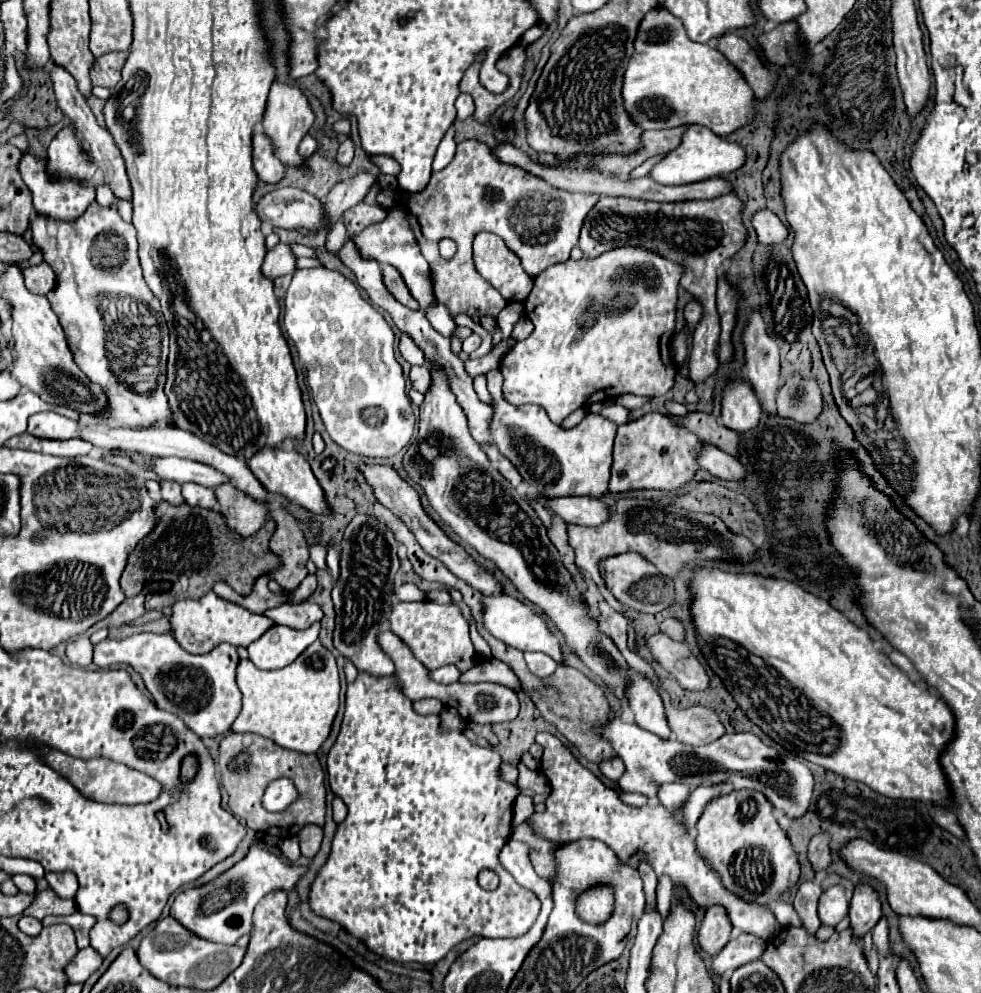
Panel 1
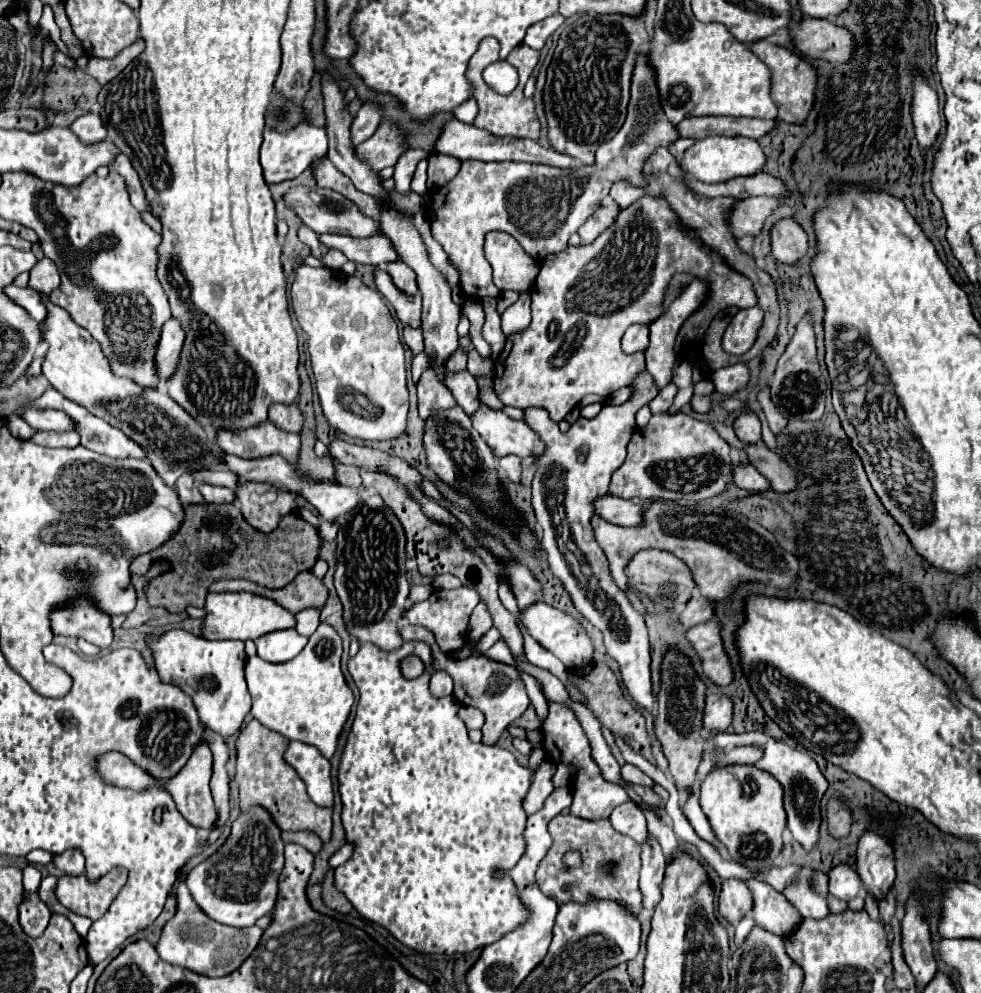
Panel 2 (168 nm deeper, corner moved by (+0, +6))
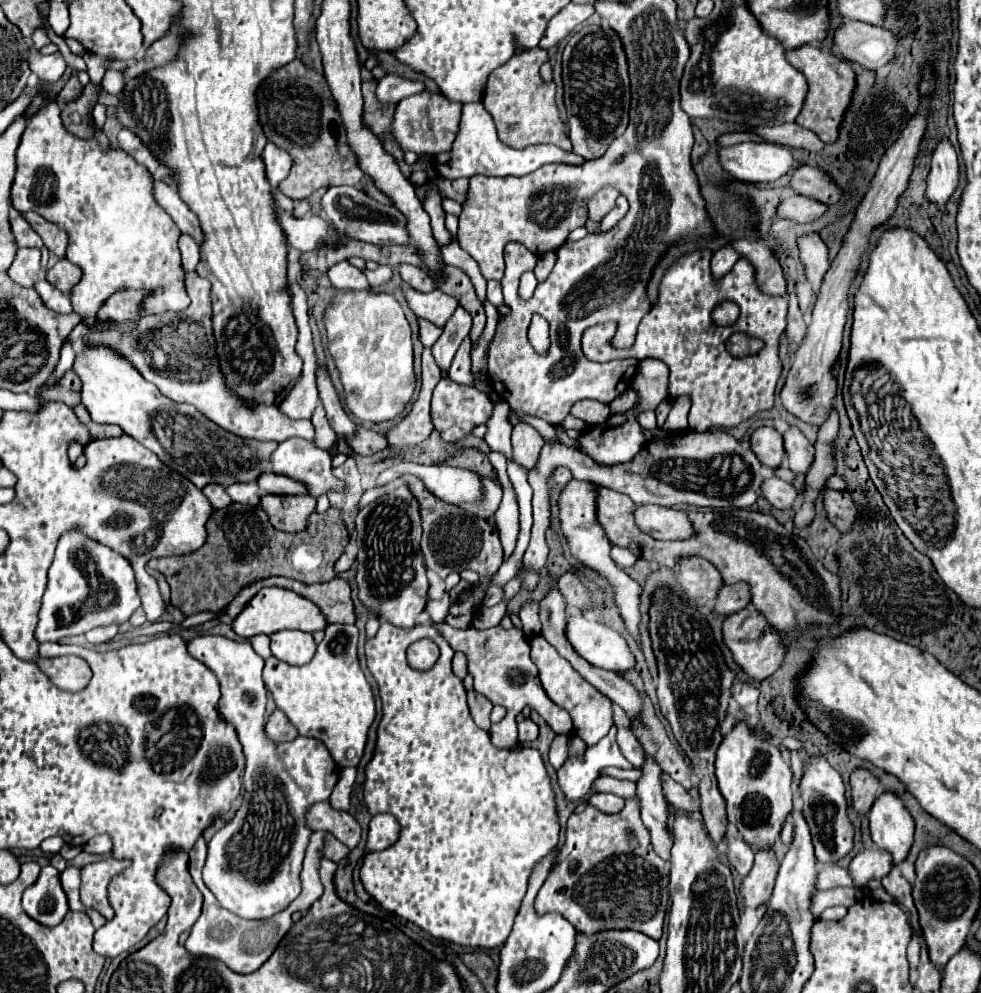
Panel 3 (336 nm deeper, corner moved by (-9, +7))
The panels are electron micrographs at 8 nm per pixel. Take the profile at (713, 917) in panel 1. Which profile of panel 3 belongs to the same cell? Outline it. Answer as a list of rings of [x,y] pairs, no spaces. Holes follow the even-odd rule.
[[[759,851],[753,861],[753,869],[741,879],[741,895],[745,899],[745,907],[757,909],[767,905],[773,893],[773,881],[777,875],[777,861],[769,855],[769,851]]]

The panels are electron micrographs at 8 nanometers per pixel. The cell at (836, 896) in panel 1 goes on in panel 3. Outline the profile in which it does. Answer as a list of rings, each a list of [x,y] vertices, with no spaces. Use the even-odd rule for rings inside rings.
[[[863,849],[849,863],[849,875],[855,887],[867,887],[871,879],[883,879],[891,867],[891,855],[887,851]]]

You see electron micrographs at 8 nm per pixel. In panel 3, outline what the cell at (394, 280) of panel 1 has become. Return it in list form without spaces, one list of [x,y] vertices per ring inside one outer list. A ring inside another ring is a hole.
[[[401,265],[401,267],[399,267],[399,273],[401,273],[401,279],[403,279],[405,283],[409,283],[415,291],[433,291],[433,289],[435,289],[433,279],[431,279],[421,267]]]

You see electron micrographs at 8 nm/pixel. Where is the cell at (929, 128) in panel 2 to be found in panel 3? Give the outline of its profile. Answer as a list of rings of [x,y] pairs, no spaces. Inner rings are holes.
[[[943,135],[931,155],[931,171],[927,177],[927,199],[943,207],[959,183],[957,153],[947,135]]]

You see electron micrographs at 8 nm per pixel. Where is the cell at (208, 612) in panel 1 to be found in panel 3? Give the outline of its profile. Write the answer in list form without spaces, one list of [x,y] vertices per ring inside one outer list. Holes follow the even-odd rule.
[[[263,587],[247,605],[245,609],[233,619],[231,629],[239,635],[239,637],[253,637],[257,633],[265,633],[265,635],[273,635],[277,631],[283,629],[299,629],[299,631],[307,631],[313,633],[317,629],[325,629],[327,621],[321,615],[321,611],[317,609],[315,603],[299,597],[293,591],[287,589],[279,589],[279,587]]]

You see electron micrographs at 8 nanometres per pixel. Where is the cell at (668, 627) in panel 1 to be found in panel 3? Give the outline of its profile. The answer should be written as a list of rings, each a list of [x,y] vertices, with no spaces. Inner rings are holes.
[[[735,583],[735,585],[725,585],[717,593],[717,603],[715,603],[715,613],[717,615],[731,615],[749,605],[749,585],[747,583]]]

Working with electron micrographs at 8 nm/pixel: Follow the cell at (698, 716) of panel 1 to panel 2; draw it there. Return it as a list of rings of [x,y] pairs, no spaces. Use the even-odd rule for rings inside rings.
[[[708,694],[704,728],[706,730],[726,730],[732,722],[732,700],[720,694]]]

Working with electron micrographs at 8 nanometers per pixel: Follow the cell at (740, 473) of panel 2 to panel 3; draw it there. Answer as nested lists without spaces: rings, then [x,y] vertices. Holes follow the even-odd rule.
[[[777,477],[765,479],[761,485],[761,491],[763,491],[763,497],[777,509],[789,509],[797,497],[795,487]]]

